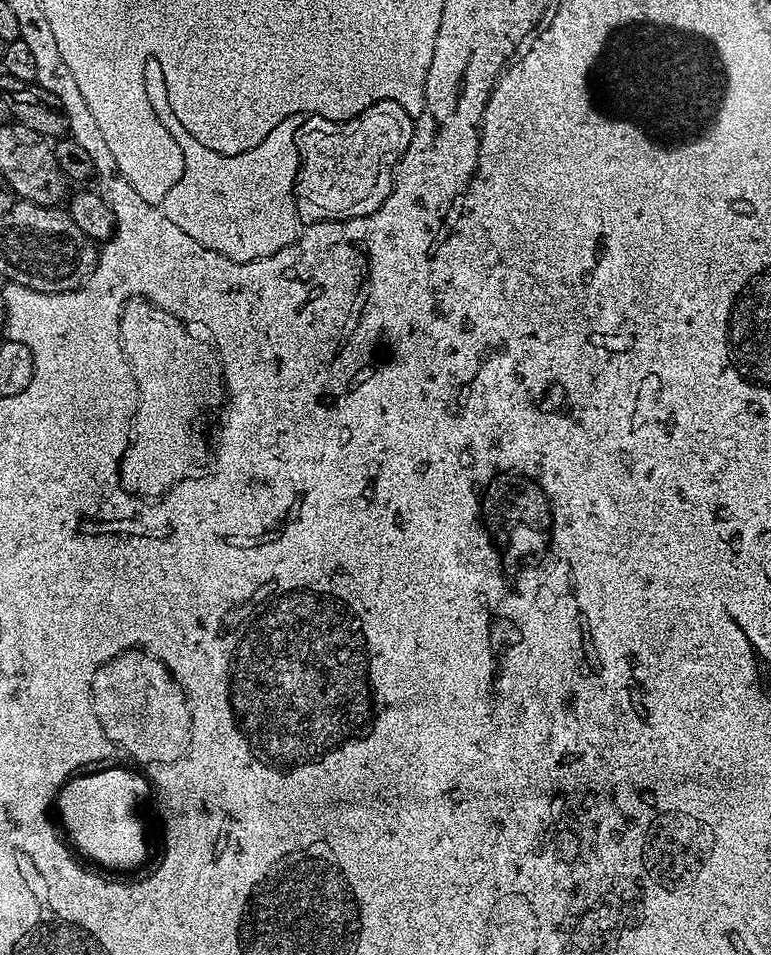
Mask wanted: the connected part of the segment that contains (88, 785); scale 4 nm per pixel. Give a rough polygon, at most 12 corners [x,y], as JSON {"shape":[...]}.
{"shape":[[73,775],[54,800],[71,847],[101,869],[148,856],[141,777]]}

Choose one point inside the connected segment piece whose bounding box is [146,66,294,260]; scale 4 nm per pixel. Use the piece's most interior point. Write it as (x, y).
(234, 204)

